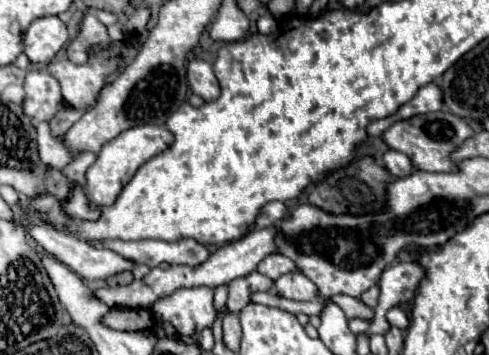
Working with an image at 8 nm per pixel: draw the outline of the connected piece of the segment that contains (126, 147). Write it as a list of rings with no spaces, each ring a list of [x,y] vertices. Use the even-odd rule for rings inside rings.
[[[139,125],[123,131],[113,141],[105,143],[97,155],[97,161],[87,169],[87,199],[91,207],[109,207],[119,197],[121,189],[133,179],[135,171],[151,157],[159,155],[173,143],[171,131],[161,125]]]

